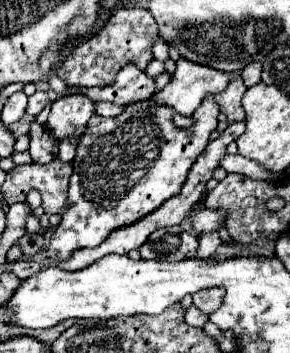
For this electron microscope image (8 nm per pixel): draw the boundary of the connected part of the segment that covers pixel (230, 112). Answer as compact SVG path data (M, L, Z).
M236 76L230 86L224 90L222 96L214 96L214 102L220 106L220 112L228 118L228 122L240 122L246 118L242 108L242 96L246 92L246 86L240 76Z

